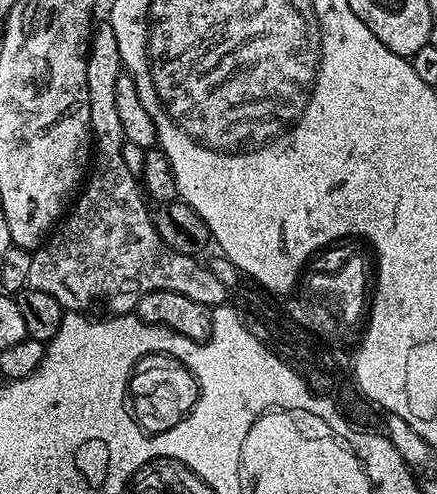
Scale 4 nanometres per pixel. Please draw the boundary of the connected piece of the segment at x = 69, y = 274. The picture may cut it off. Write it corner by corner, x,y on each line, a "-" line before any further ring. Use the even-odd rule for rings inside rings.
104,22
104,25
102,25
100,29
98,28
99,27
91,33
91,43
88,46
88,61
86,62
86,83
87,89
89,90
89,126
91,128
91,143
94,145
94,155
91,157
90,171
87,173
86,183
83,185
82,191
75,197
74,203
76,202
76,205
74,205
74,203
71,205
70,211
67,213
63,223
59,225
58,231
48,236
44,243
32,252
30,278
28,279
27,287
33,288
34,290
42,290
42,294
50,294
50,298
54,298
58,301
65,310
84,310
84,307
86,307
95,296
101,296
101,298
104,299
105,306
109,308
107,310
109,313
128,314
135,309
139,299
142,298
143,295
150,294
151,291
178,291
187,296
187,298
192,298
195,302
200,302
208,308
217,308
217,306
225,303
225,301
229,299
229,289
224,288
222,282
218,282
218,278
214,278
214,274
210,274
210,270
203,263
197,262
193,257
187,256
186,254
178,254
174,250
170,250
170,246
166,246
166,242
162,242
150,208
148,212
147,206
149,207
149,205
142,195
141,185
137,183
133,177
129,176
126,162
122,160
122,146
125,139
122,122
118,118
118,110
116,109
118,106
118,98
116,97
118,78
122,74
122,65
120,55
118,54
118,40
114,38
114,30
112,29
111,23

